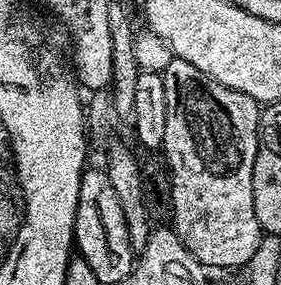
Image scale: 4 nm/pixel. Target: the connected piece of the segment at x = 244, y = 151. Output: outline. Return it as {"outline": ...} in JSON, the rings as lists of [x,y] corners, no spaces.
{"outline":[[[174,57],[166,65],[166,69],[162,74],[166,85],[166,133],[162,154],[168,161],[168,170],[172,173],[170,212],[172,211],[173,221],[171,220],[171,222],[174,224],[175,233],[186,245],[186,249],[190,249],[190,253],[194,253],[194,257],[200,262],[201,267],[205,269],[211,269],[211,267],[247,268],[250,257],[254,257],[262,238],[260,222],[254,213],[254,185],[252,184],[254,181],[254,161],[256,160],[258,137],[260,136],[261,104],[257,103],[254,97],[250,97],[246,93],[238,93],[238,89],[230,89],[226,85],[214,81],[214,77],[206,77],[206,73],[202,73],[202,69],[194,69],[194,65],[190,65],[190,61],[182,61]]]}

